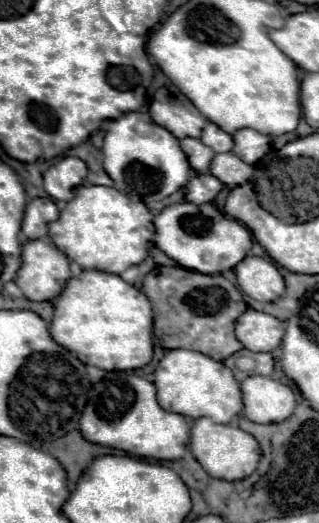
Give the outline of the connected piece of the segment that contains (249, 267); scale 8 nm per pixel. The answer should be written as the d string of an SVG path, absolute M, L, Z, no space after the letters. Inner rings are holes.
M248 255L234 267L234 271L242 293L256 301L272 303L278 301L286 291L286 283L278 267L264 257Z

